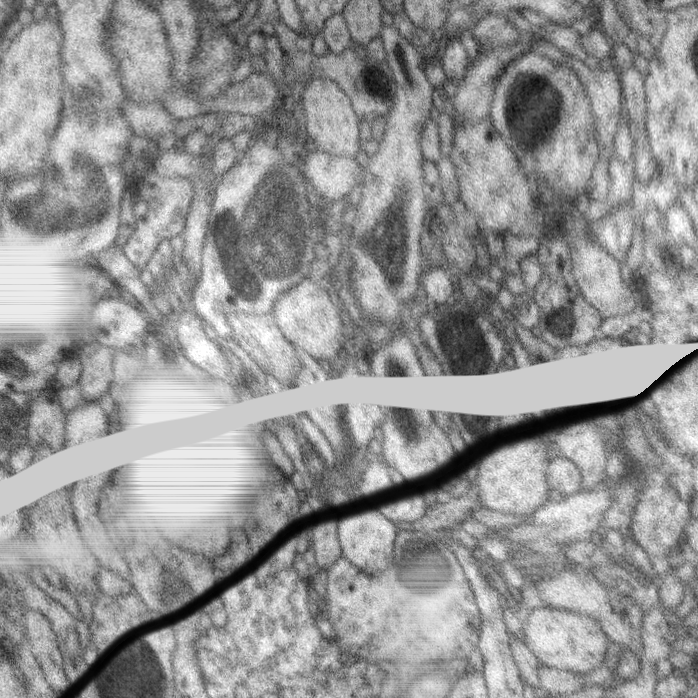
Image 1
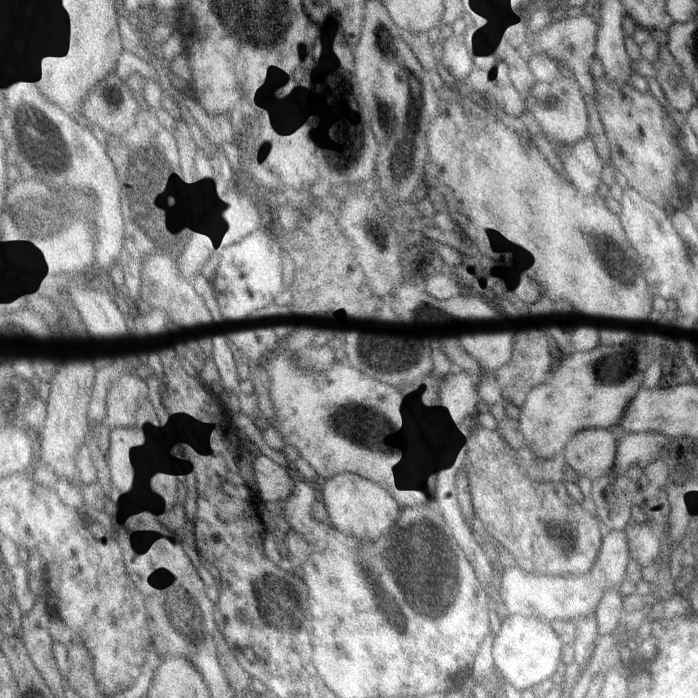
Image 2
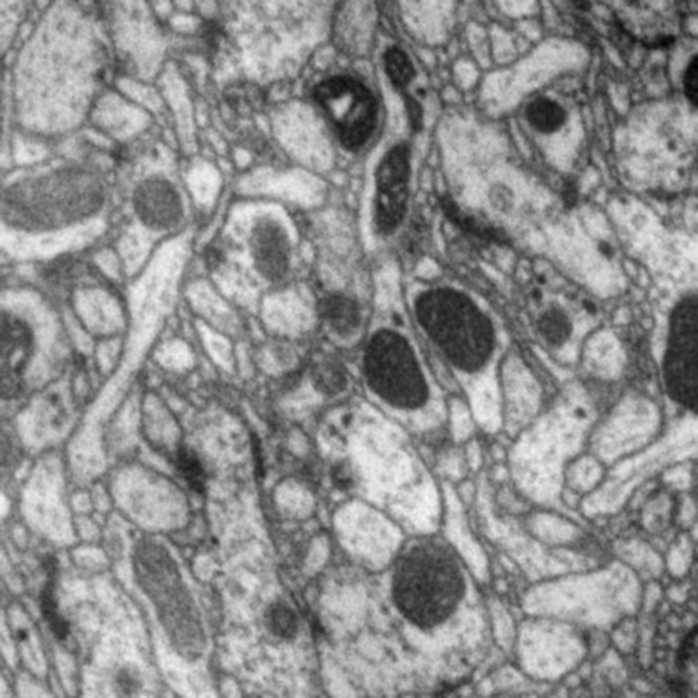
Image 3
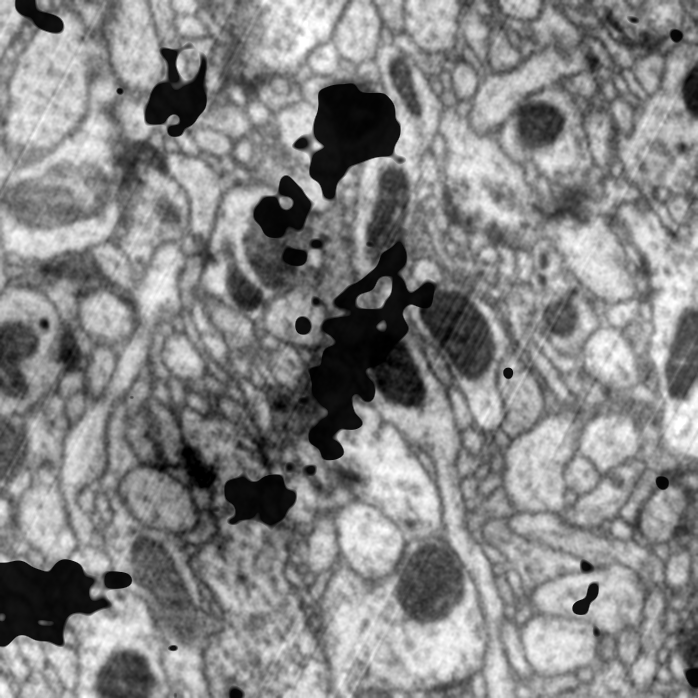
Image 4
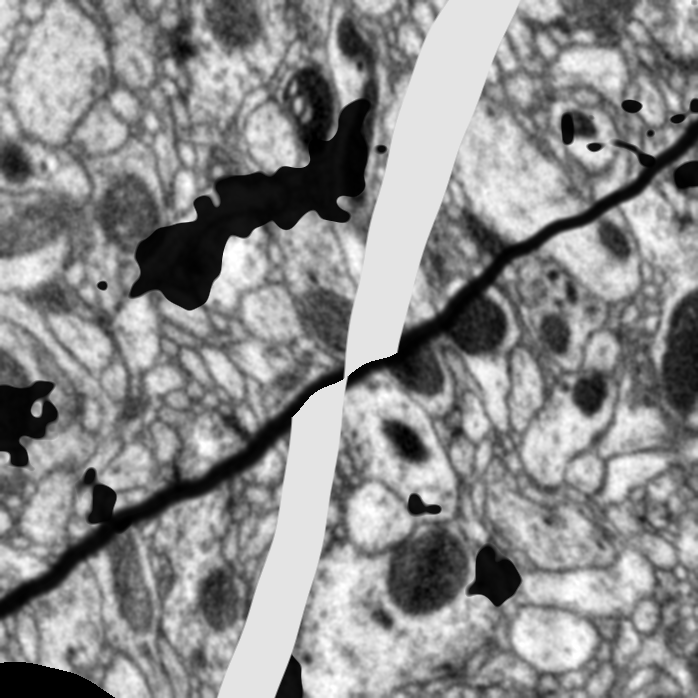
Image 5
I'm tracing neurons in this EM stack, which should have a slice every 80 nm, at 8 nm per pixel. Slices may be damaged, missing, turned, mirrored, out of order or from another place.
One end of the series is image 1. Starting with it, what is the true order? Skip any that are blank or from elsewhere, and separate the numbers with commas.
1, 4, 3, 5, 2

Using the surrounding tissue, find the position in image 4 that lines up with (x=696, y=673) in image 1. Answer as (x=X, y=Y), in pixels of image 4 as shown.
(x=697, y=661)

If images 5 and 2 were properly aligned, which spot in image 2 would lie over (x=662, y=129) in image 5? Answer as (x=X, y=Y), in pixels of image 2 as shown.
(x=630, y=97)

